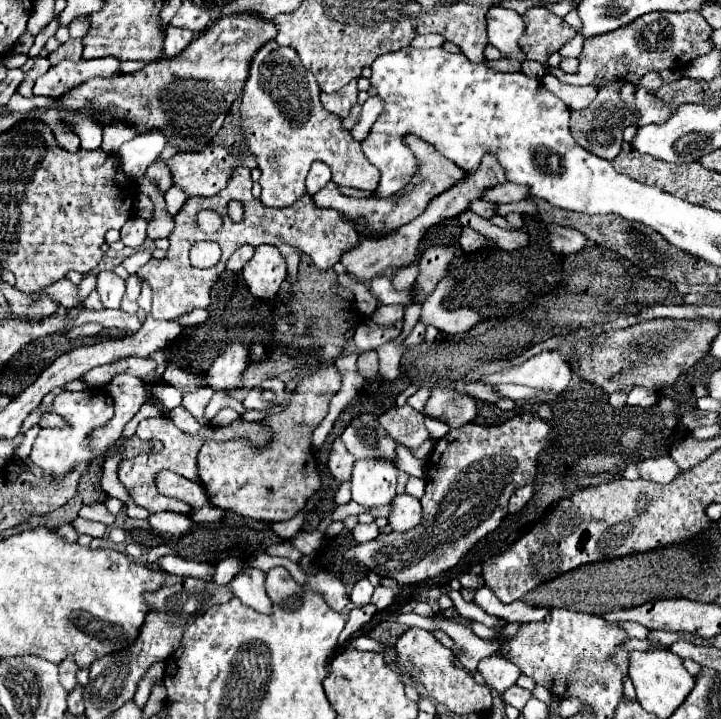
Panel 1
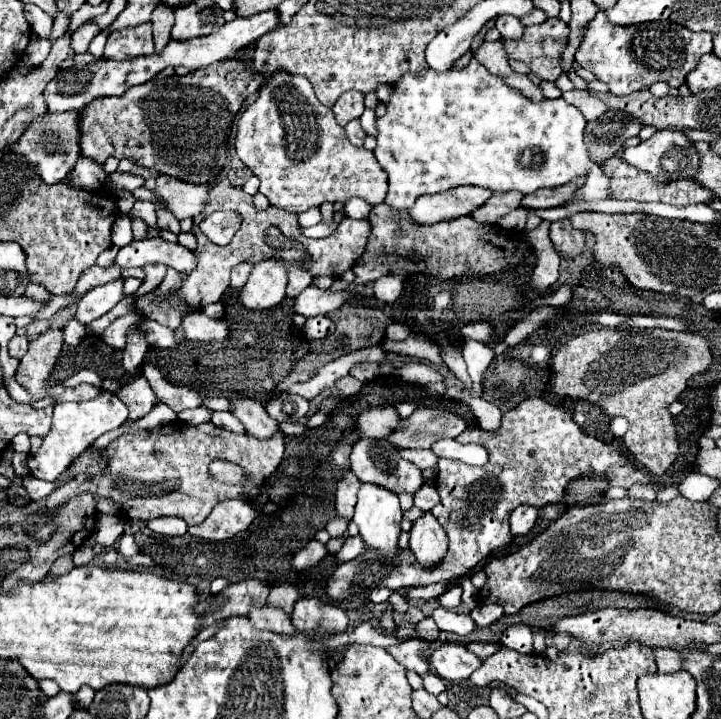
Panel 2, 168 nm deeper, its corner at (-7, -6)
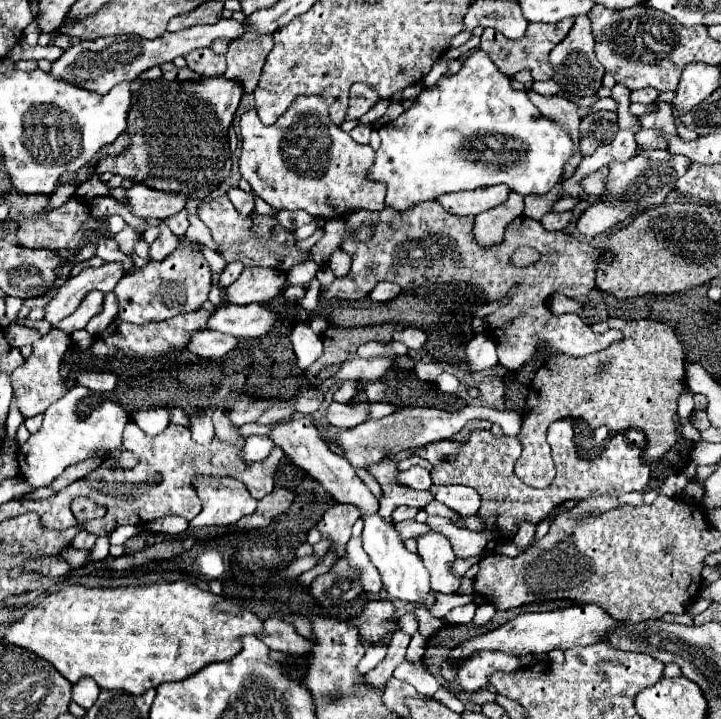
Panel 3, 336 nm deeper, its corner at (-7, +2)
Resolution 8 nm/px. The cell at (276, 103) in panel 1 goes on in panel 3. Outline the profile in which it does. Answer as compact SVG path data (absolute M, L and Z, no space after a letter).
M295 99L275 125L263 125L251 109L243 113L239 127L243 135L241 177L273 209L303 209L311 217L339 219L357 209L381 211L385 207L383 183L367 181L375 151L369 145L355 143L349 133L331 123L323 99Z

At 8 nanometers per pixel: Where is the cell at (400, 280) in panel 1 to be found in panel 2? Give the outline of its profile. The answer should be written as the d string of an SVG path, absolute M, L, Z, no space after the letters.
M307 287L297 299L293 299L293 309L305 317L323 315L329 311L337 311L345 301L355 299L355 291L331 291L319 287Z

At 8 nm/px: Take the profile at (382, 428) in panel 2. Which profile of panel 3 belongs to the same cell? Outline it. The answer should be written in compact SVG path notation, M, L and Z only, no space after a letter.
M331 403L327 407L327 421L329 425L351 429L367 419L367 403L355 403L355 405L343 405L343 403Z

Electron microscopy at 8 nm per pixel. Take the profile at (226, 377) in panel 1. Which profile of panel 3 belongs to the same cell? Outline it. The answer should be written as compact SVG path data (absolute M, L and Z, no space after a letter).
M301 417L289 423L281 423L275 425L273 431L269 433L271 439L275 441L277 447L281 447L285 451L285 455L301 469L305 469L309 475L315 475L315 479L319 479L325 487L331 487L331 493L335 495L337 503L343 505L353 505L359 511L359 517L363 519L363 515L371 515L379 509L379 499L367 489L367 485L357 477L355 469L339 455L335 455L327 443L321 439L321 435L317 433L317 427L313 423L311 417Z

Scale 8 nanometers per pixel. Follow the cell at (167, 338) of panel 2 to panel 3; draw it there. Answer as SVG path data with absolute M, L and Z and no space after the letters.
M197 331L195 339L191 339L187 349L199 357L219 359L219 357L225 357L237 345L239 345L237 337L221 335L219 331Z

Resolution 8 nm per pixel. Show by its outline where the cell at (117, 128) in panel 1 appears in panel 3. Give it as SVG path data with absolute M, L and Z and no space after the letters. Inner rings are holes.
M95 173L93 177L81 184L75 193L79 201L91 202L97 196L109 195L112 188L108 187L104 182L99 179L99 174ZM84 197L84 198L80 198Z

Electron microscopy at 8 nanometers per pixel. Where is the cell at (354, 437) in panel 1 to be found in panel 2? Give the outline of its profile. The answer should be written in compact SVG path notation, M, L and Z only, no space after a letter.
M371 437L359 439L351 451L351 467L353 467L355 475L359 477L359 481L379 483L381 487L387 487L389 491L397 491L397 493L407 491L407 493L415 495L415 491L423 485L421 469L417 465L413 465L411 461L403 459L399 449L385 439L371 439Z

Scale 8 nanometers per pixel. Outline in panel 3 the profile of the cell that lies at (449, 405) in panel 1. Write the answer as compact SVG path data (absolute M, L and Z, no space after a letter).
M403 407L383 419L377 421L365 421L353 429L345 429L341 433L337 433L335 437L331 437L331 443L335 443L337 447L341 447L345 451L347 461L351 463L353 469L367 469L373 463L379 463L381 459L387 457L395 457L401 451L413 451L415 447L433 443L433 441L443 441L443 439L451 439L455 433L459 433L463 429L463 425L469 419L485 419L487 409L483 407L465 407L457 413L447 413L441 409L433 409L433 407Z

